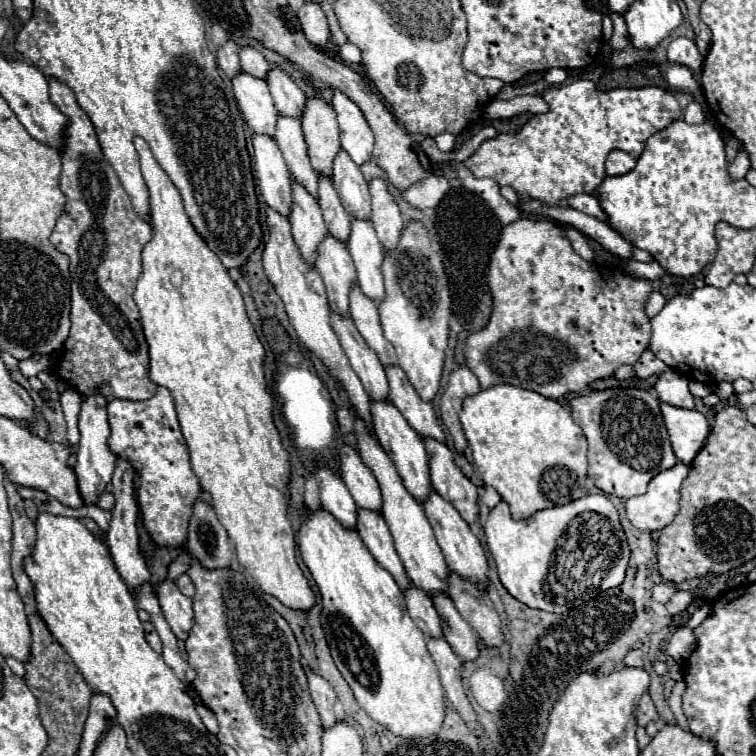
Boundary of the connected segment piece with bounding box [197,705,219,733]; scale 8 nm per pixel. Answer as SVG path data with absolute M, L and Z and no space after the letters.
M197 705L197 713L199 713L199 717L201 717L203 723L205 723L205 727L207 727L211 733L217 733L217 731L219 731L217 719L215 719L215 715L213 715L211 709L207 709L205 705Z

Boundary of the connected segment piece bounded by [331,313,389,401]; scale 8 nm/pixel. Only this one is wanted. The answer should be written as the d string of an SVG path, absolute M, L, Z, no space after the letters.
M331 313L331 327L339 337L339 343L351 363L351 369L359 375L369 397L373 401L389 399L385 369L379 363L377 353L373 353L373 349L369 349L369 345L365 345L363 337L359 335L351 317L341 317L337 313Z

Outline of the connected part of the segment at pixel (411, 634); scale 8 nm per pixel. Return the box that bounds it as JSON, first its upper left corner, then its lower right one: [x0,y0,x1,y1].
[299,511,445,739]

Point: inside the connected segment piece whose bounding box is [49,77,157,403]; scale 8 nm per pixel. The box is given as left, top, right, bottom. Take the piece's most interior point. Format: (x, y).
(99, 230)

